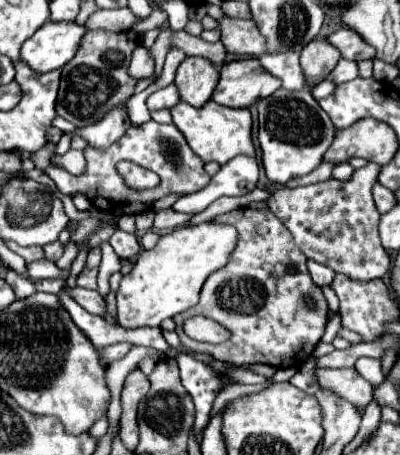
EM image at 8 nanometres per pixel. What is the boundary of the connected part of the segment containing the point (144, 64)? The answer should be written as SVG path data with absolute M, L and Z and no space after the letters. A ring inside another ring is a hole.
M138 44L132 52L132 66L130 66L130 76L134 78L144 78L144 76L152 76L154 74L154 58L150 54L148 48L144 48L142 44Z

